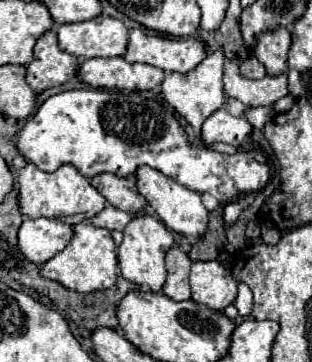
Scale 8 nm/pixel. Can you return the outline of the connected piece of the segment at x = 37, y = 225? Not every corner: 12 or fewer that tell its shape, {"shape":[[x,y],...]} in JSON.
{"shape":[[25,218],[17,238],[23,256],[43,264],[69,244],[73,226]]}

